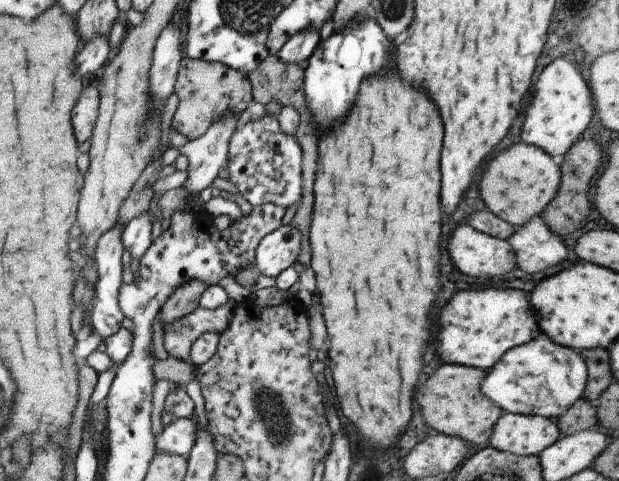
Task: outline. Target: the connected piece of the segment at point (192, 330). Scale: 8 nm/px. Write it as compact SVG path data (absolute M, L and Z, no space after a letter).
M230 298L221 308L205 310L197 308L194 312L183 316L169 328L164 328L164 348L169 357L186 361L190 365L192 345L207 332L222 335L235 318L235 309L239 302Z

